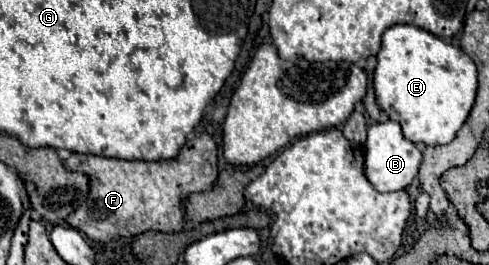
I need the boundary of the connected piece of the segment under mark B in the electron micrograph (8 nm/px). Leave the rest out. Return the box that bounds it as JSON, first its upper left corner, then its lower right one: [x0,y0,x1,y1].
[364,121,422,193]

